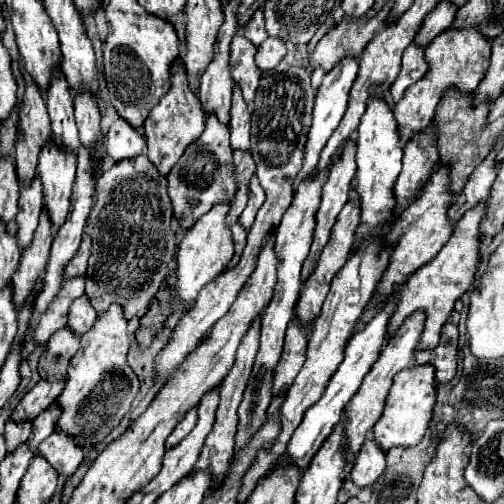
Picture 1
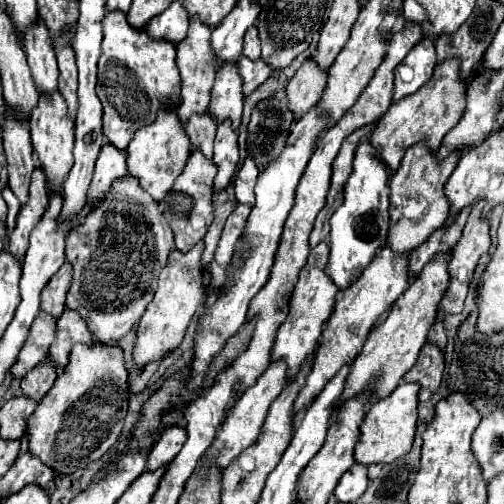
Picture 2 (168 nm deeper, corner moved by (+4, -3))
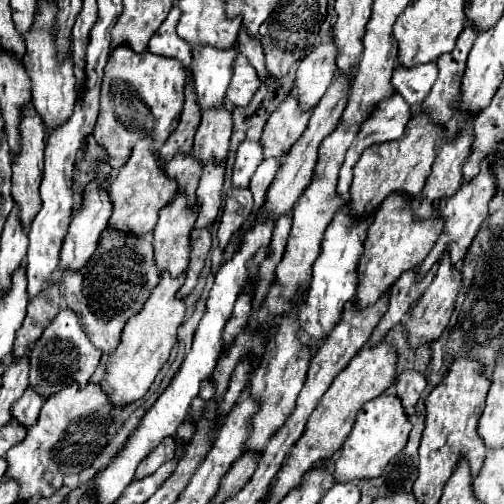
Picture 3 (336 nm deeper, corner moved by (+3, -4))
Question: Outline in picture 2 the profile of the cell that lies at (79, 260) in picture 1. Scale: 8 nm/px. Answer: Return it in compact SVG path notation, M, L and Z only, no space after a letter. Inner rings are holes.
M63 264L61 270L47 282L41 294L41 310L51 314L53 318L59 318L65 310L65 294L69 290L71 282L71 266Z

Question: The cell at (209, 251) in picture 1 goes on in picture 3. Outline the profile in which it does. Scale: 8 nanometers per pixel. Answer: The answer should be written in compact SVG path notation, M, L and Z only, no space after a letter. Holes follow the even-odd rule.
M186 271L180 273L178 277L164 273L160 277L160 283L154 287L150 299L142 307L142 311L128 319L122 331L120 345L108 357L106 377L100 381L100 385L110 395L110 401L114 405L128 405L142 399L150 389L150 385L154 383L162 365L168 361L172 347L178 343L176 331L186 317L184 297L178 297L178 291L184 285L184 281L186 281Z

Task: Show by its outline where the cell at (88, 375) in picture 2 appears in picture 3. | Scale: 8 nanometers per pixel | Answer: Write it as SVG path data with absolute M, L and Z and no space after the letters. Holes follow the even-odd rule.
M70 383L62 391L50 395L42 405L38 423L28 429L22 443L6 453L8 473L4 477L20 481L20 499L30 499L36 493L50 497L60 489L64 477L80 473L86 461L104 451L110 441L108 429L114 423L110 415L114 405L98 385L100 383L88 383L86 387L80 387L78 383Z

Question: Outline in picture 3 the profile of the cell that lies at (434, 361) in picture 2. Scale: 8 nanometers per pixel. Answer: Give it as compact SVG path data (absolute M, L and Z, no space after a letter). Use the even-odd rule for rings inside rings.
M406 369L406 371L402 371L398 375L398 379L396 379L396 395L402 399L402 405L406 409L412 409L418 403L420 395L426 389L426 383L428 383L426 375L416 371L416 369Z

